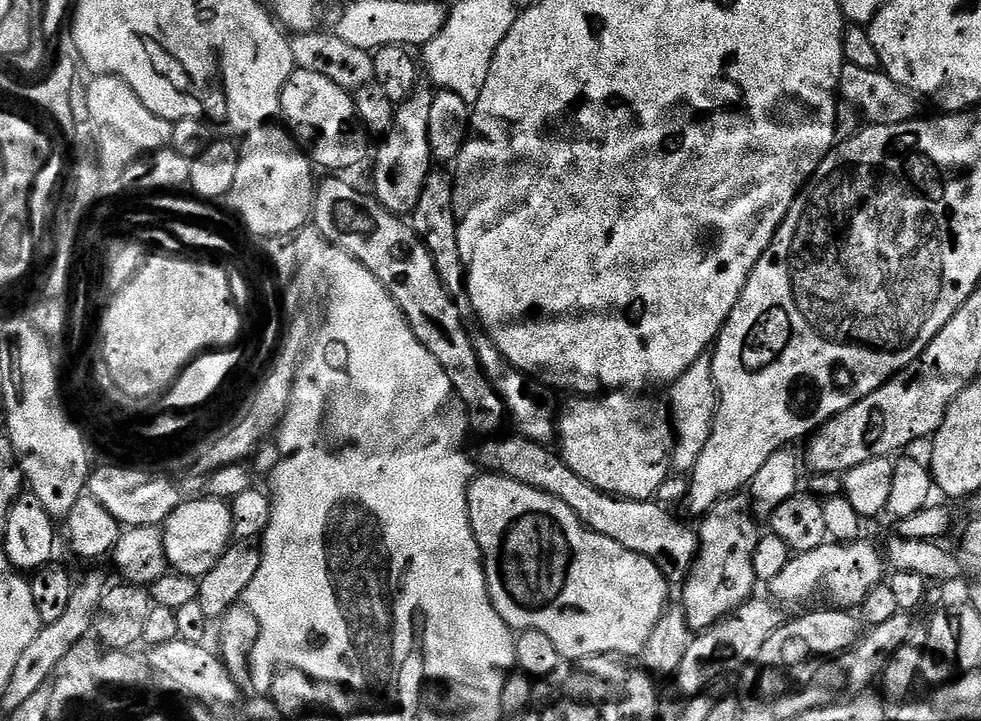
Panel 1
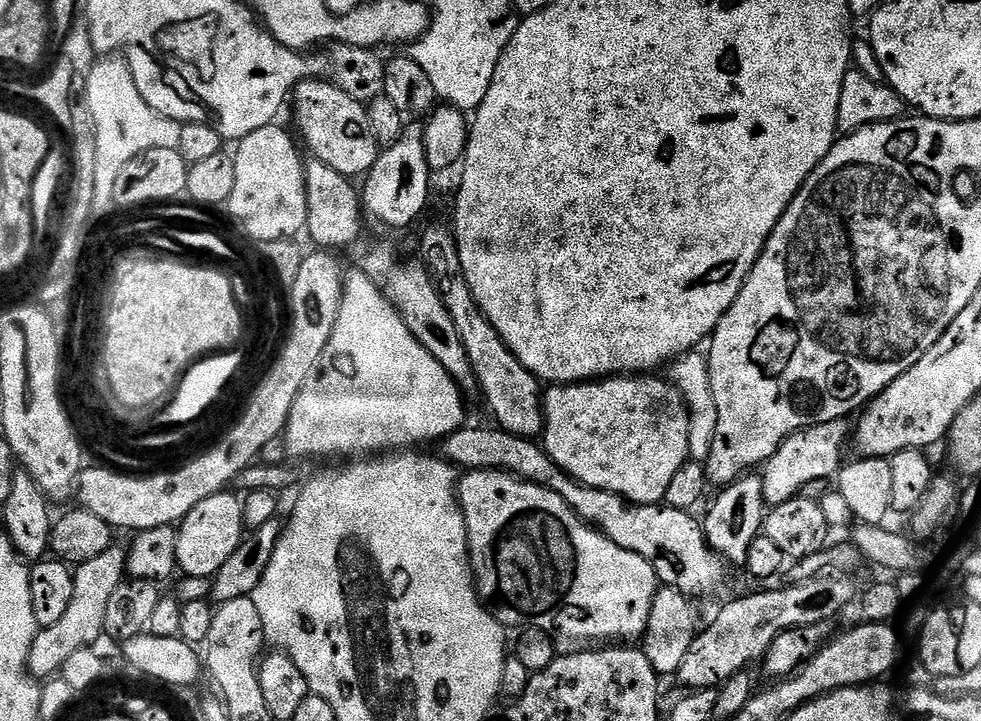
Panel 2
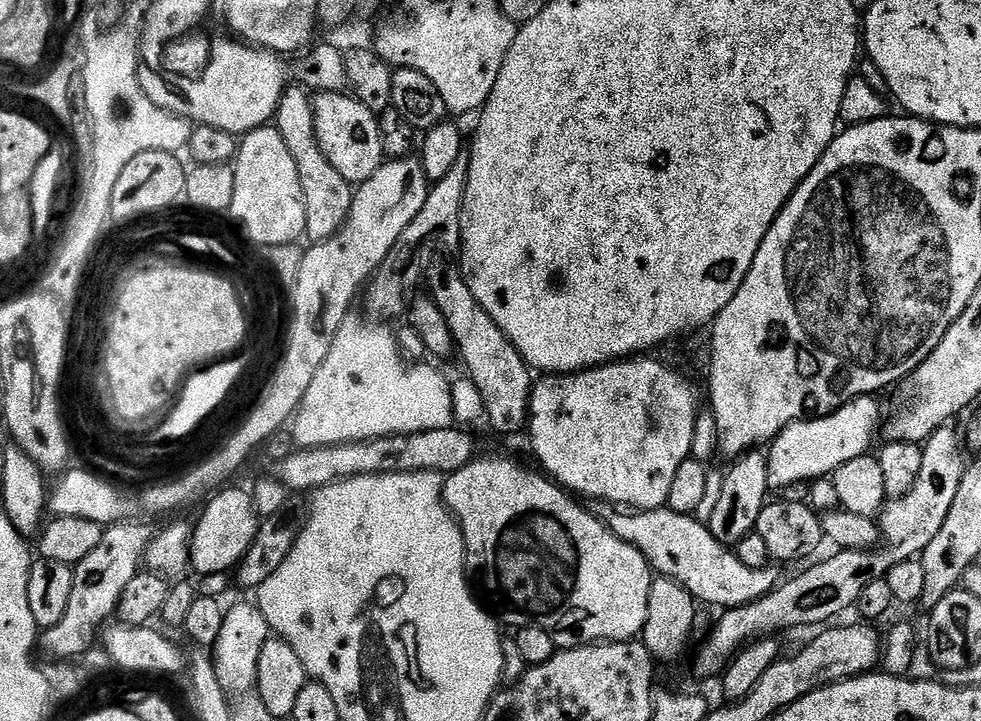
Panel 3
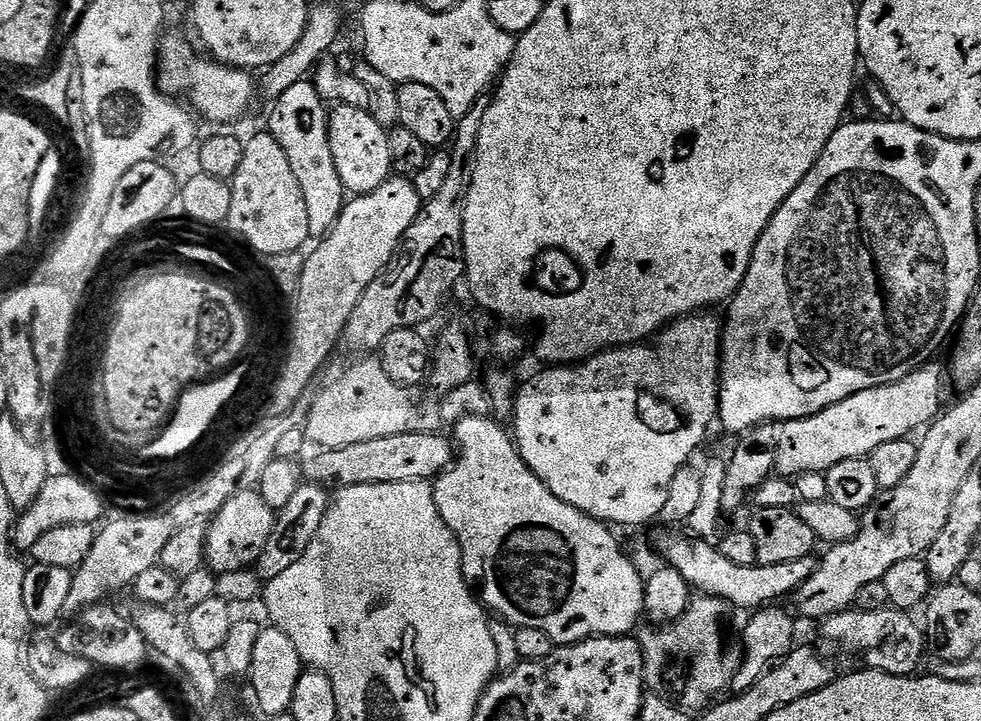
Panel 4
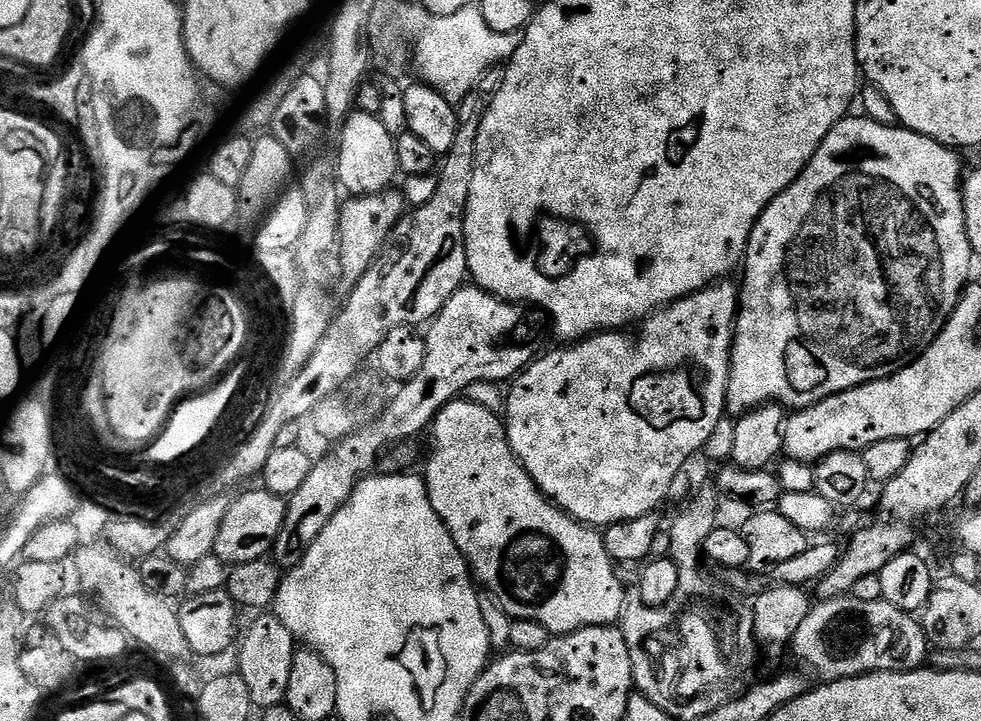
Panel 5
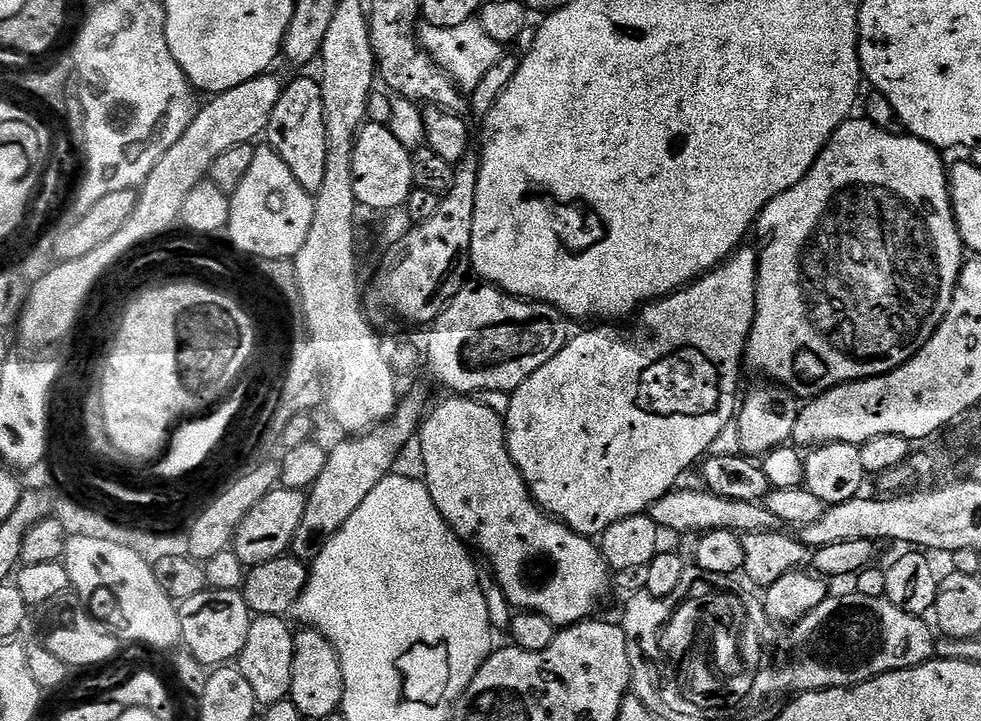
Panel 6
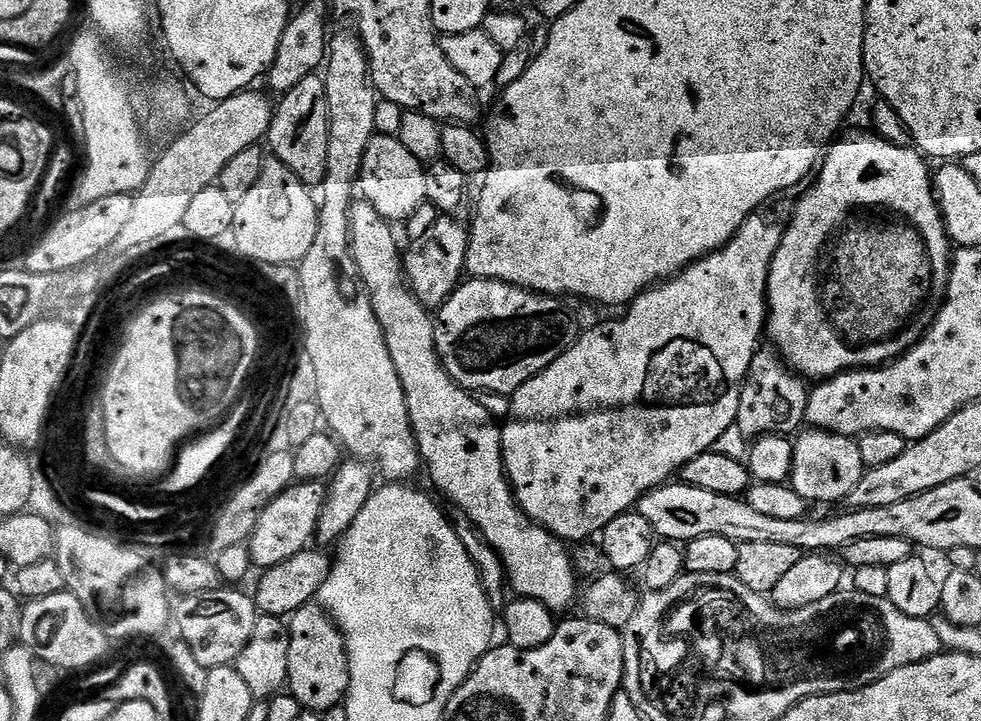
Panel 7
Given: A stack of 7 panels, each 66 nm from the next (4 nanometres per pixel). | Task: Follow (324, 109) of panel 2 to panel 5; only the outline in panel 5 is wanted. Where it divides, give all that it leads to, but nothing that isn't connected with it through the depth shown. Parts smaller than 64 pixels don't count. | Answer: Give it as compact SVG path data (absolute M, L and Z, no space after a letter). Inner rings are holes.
M356 110L344 121L340 136L340 160L338 156L338 180L353 197L377 196L389 191L400 172L396 153L396 137L387 132L379 116L371 116Z

